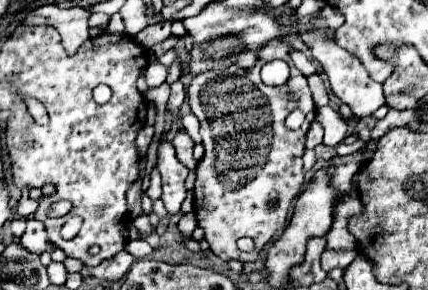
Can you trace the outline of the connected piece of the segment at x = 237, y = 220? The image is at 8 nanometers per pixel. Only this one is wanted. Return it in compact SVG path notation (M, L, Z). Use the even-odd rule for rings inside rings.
M269 41L263 45L257 53L255 67L251 67L245 77L253 87L235 95L211 95L211 91L217 91L219 87L217 79L211 79L211 73L193 77L187 89L189 105L201 123L205 145L193 189L195 217L197 225L205 231L211 251L223 261L255 261L275 231L285 225L291 201L303 185L301 157L305 153L305 135L317 111L307 77L295 69L285 41ZM273 59L283 59L291 67L291 77L281 87L267 87L259 79L259 69ZM297 107L305 113L305 123L297 131L291 131L285 127L285 117ZM239 237L251 237L255 249L251 253L241 253L237 249Z

